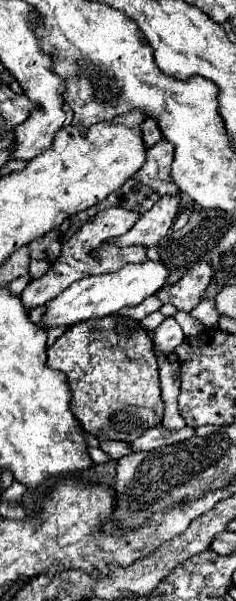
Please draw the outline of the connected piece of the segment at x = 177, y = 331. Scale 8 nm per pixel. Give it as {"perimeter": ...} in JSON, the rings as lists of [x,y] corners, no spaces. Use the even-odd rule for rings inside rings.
{"perimeter":[[[167,317],[153,333],[153,341],[155,341],[155,349],[163,355],[163,357],[171,357],[175,353],[175,347],[179,345],[179,341],[185,339],[181,327],[177,325],[177,321],[173,317]]]}

